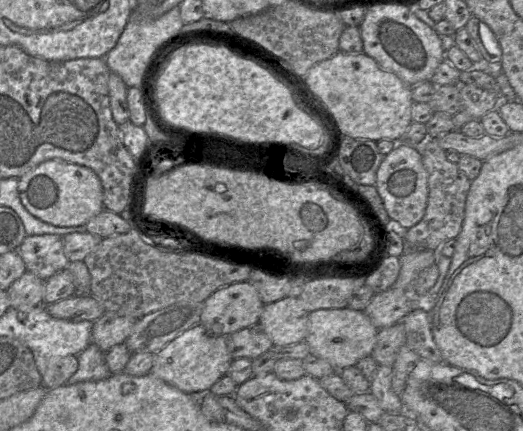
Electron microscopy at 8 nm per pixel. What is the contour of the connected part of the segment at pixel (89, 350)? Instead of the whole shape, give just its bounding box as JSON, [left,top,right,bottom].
[65,343,111,385]

